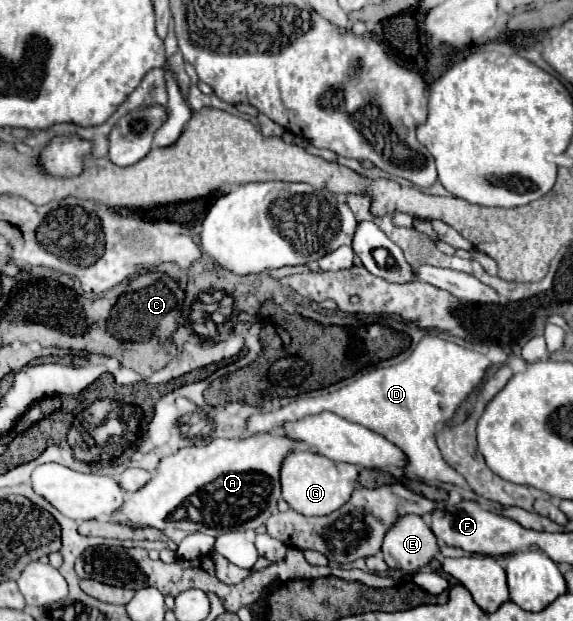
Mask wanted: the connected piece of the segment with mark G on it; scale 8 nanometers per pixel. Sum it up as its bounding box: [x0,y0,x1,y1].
[280,449,360,515]

